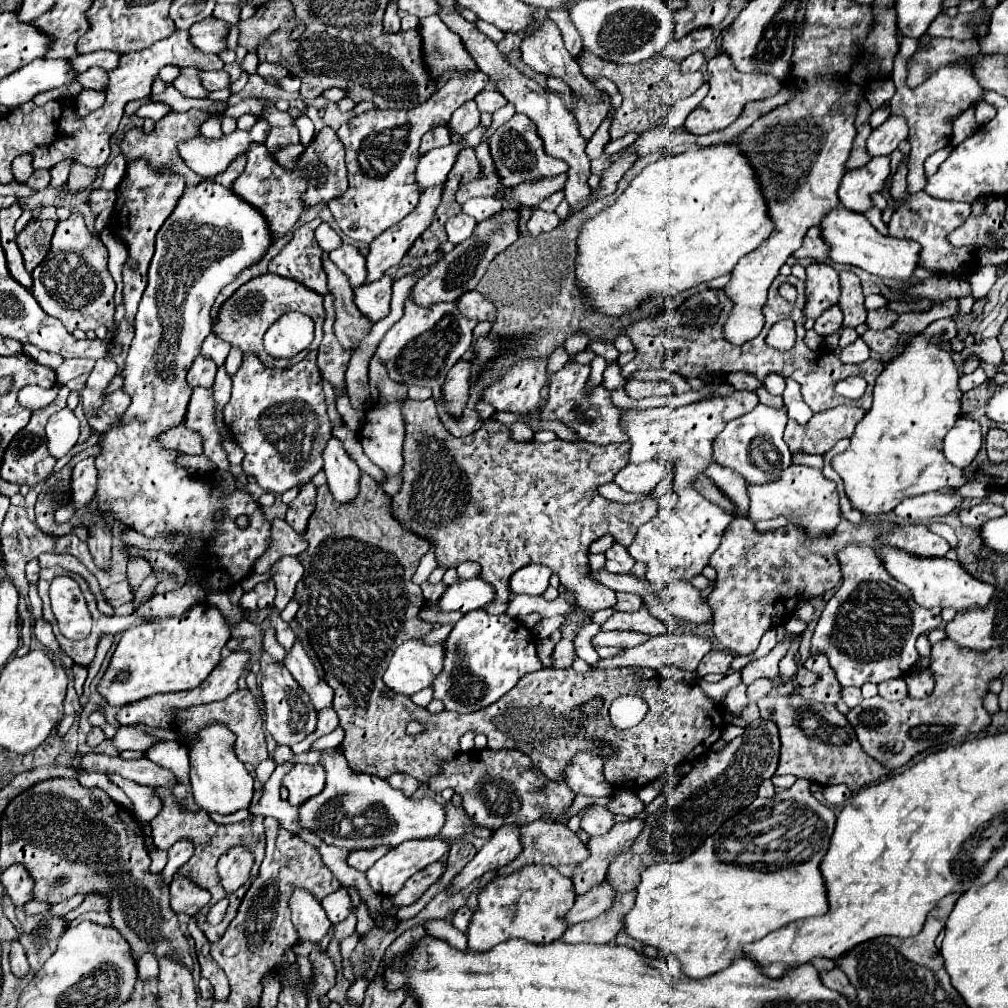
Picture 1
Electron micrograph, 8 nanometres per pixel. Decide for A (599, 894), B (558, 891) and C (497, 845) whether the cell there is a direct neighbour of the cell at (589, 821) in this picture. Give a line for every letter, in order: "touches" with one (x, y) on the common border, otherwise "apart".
A: apart
B: apart
C: apart

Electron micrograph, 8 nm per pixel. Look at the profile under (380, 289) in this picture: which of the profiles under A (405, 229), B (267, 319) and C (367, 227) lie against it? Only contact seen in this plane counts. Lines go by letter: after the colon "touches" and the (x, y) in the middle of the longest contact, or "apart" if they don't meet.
A: touches (375, 280)
B: apart
C: apart

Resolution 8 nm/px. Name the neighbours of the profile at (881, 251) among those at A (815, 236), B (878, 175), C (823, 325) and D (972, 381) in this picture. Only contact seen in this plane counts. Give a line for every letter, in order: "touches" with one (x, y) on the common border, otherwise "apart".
A: touches (825, 240)
B: touches (852, 210)
C: apart
D: apart

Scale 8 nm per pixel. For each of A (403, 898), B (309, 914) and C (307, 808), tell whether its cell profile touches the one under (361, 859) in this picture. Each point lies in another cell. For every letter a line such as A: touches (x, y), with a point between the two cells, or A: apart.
A: apart
B: apart
C: touches (372, 848)

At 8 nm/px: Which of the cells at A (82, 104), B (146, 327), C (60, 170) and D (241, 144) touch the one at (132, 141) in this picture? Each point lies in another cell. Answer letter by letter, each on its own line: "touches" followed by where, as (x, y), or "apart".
A: apart
B: touches (196, 185)
C: apart
D: touches (184, 161)

